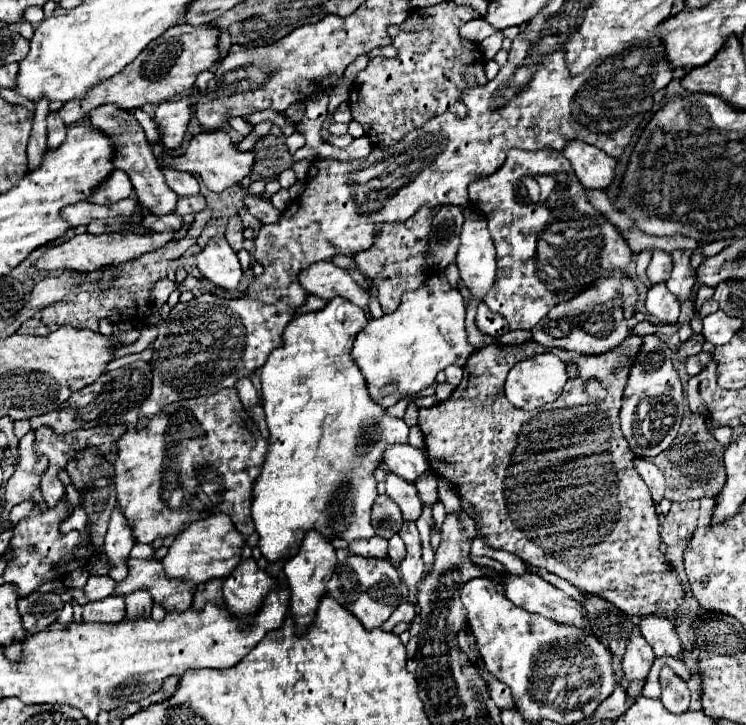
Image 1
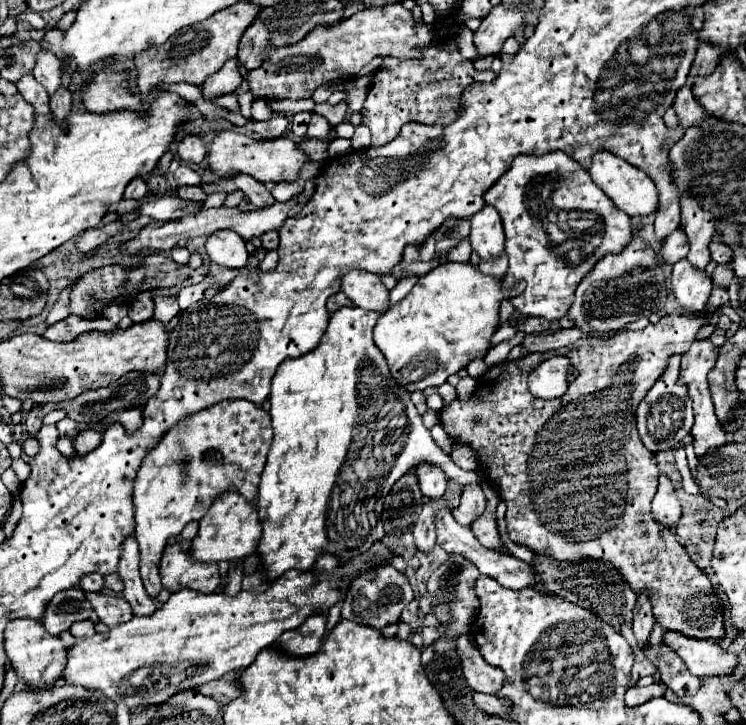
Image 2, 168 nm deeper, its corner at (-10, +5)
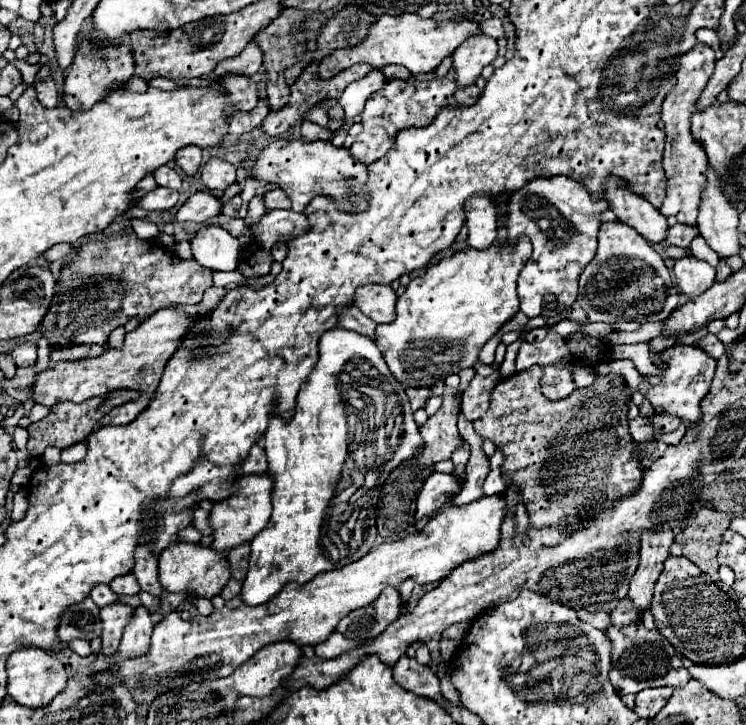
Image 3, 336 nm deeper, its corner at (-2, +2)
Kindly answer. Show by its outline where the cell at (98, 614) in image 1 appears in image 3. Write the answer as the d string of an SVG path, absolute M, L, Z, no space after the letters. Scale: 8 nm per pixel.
M115 603L115 605L107 605L101 609L101 623L103 623L103 655L113 655L119 647L123 629L127 625L127 621L131 619L133 607L123 605L123 603Z

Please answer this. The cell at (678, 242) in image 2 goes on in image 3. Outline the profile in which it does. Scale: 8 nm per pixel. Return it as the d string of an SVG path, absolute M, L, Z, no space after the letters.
M677 223L673 227L669 227L669 237L667 237L667 245L675 245L675 247L689 247L689 243L693 241L693 237L699 235L699 229L695 225L683 225Z

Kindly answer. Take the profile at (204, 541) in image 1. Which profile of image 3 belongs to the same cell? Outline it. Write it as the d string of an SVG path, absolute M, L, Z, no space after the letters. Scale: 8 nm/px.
M269 473L263 475L243 475L237 481L237 489L235 493L219 503L213 503L211 509L211 525L215 529L213 537L213 549L217 551L229 551L237 545L243 545L247 541L251 541L259 531L265 529L267 519L271 515L271 489L273 489L273 481Z

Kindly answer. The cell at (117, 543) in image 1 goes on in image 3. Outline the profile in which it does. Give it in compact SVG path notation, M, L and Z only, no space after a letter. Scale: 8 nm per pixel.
M137 607L131 623L125 627L119 653L121 657L141 657L147 655L149 643L151 643L151 633L153 633L153 623L151 615L145 607Z

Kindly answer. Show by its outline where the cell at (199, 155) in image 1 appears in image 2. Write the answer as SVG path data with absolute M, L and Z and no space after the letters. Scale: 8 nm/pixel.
M221 130L213 136L209 144L209 154L207 154L209 170L217 176L235 176L235 174L247 174L263 184L267 182L291 182L297 178L301 166L307 160L305 152L297 148L297 144L291 138L273 138L273 140L253 140L245 134L237 134L233 130Z

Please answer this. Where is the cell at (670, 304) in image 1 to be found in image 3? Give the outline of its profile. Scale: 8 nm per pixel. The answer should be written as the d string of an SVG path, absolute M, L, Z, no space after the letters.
M695 257L675 261L673 273L677 279L677 289L685 297L697 297L715 283L715 269L707 261Z

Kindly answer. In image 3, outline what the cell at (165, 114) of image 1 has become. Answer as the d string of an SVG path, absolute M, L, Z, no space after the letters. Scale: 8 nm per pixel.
M191 145L191 147L183 147L177 155L175 155L175 163L181 167L181 171L185 175L195 175L199 171L201 165L201 149Z

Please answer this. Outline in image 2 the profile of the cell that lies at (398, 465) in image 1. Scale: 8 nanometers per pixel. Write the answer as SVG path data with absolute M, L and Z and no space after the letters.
M419 462L419 466L415 466L415 476L419 480L421 492L427 498L439 498L445 494L445 486L447 486L447 476L439 466L431 466L427 462Z

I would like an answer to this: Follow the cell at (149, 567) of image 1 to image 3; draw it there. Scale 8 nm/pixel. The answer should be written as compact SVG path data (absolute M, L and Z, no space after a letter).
M173 543L159 555L159 581L165 591L177 593L185 589L195 589L199 597L213 599L223 591L227 581L231 579L231 569L225 553L219 553L211 547L203 547L197 543Z

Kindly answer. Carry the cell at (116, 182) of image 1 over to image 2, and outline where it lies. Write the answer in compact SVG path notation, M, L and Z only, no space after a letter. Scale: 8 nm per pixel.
M133 178L127 184L123 198L143 198L143 196L147 196L147 186L145 186L143 178Z

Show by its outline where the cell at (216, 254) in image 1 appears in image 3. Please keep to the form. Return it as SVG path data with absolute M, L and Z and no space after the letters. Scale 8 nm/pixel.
M207 225L191 239L191 251L195 261L211 271L235 271L241 247L223 227Z

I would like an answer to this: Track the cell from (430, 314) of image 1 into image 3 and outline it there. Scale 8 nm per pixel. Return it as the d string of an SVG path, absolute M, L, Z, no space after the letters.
M517 237L517 241L515 241L513 245L511 245L509 241L505 241L503 245L501 245L499 241L493 241L491 247L481 249L481 251L477 251L477 249L473 249L473 247L467 247L467 249L463 249L463 251L455 253L453 257L451 257L451 255L445 255L439 263L427 267L427 271L425 271L423 275L413 277L411 283L405 287L405 293L401 293L401 297L399 297L399 301L397 301L397 319L395 319L393 323L387 323L387 325L377 325L377 339L375 339L375 343L377 343L379 351L383 353L383 359L385 359L385 363L389 365L391 373L395 375L395 379L397 379L399 383L411 385L411 387L433 387L437 381L443 381L447 375L453 375L453 373L459 373L459 371L465 369L465 367L471 367L471 365L477 361L481 347L483 347L493 335L497 335L497 331L501 329L501 325L505 325L507 321L511 321L511 319L519 313L517 277L519 277L523 265L529 261L529 257L531 257L531 241L529 241L529 237Z

